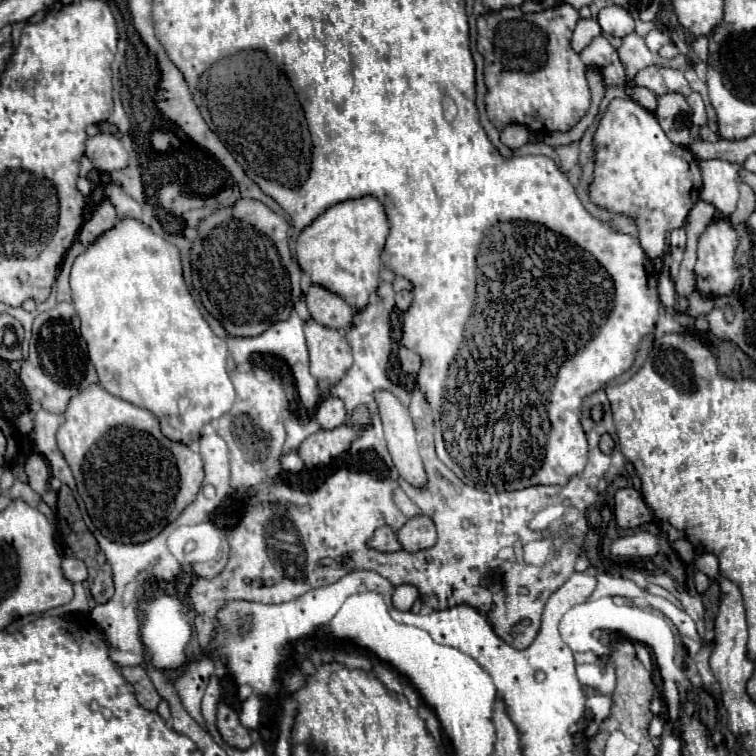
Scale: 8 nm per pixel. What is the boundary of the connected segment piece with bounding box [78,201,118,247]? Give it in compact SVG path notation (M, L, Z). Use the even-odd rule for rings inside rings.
M102 201L98 205L98 209L92 213L92 217L82 225L80 235L78 235L80 243L84 247L88 247L90 243L94 243L94 239L98 239L106 231L110 231L116 223L118 223L118 213L116 213L114 205L110 201Z

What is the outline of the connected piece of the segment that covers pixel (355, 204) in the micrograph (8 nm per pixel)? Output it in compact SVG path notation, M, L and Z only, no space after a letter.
M360 197L338 203L324 211L296 239L296 259L312 283L342 295L354 309L364 309L380 285L380 253L390 231L384 207L374 197Z

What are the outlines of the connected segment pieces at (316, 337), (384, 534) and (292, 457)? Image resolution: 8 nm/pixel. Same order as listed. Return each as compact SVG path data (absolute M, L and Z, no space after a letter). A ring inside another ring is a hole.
M314 319L306 321L304 331L310 353L310 373L318 381L328 381L330 385L338 383L352 363L352 351L346 337L340 331L318 325Z
M390 527L376 529L372 539L370 539L370 543L368 543L368 547L376 549L376 551L384 551L384 553L392 553L392 551L400 551L402 549L402 545L396 539L396 533Z
M288 453L288 455L284 455L284 457L280 459L280 465L282 465L282 469L292 471L292 473L298 473L298 471L304 469L304 463L302 463L302 459L300 459L296 453Z

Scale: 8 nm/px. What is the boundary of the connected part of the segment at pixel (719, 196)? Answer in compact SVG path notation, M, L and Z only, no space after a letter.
M722 159L698 161L702 173L702 193L700 197L712 203L720 213L728 215L736 211L738 203L738 171L740 167Z

